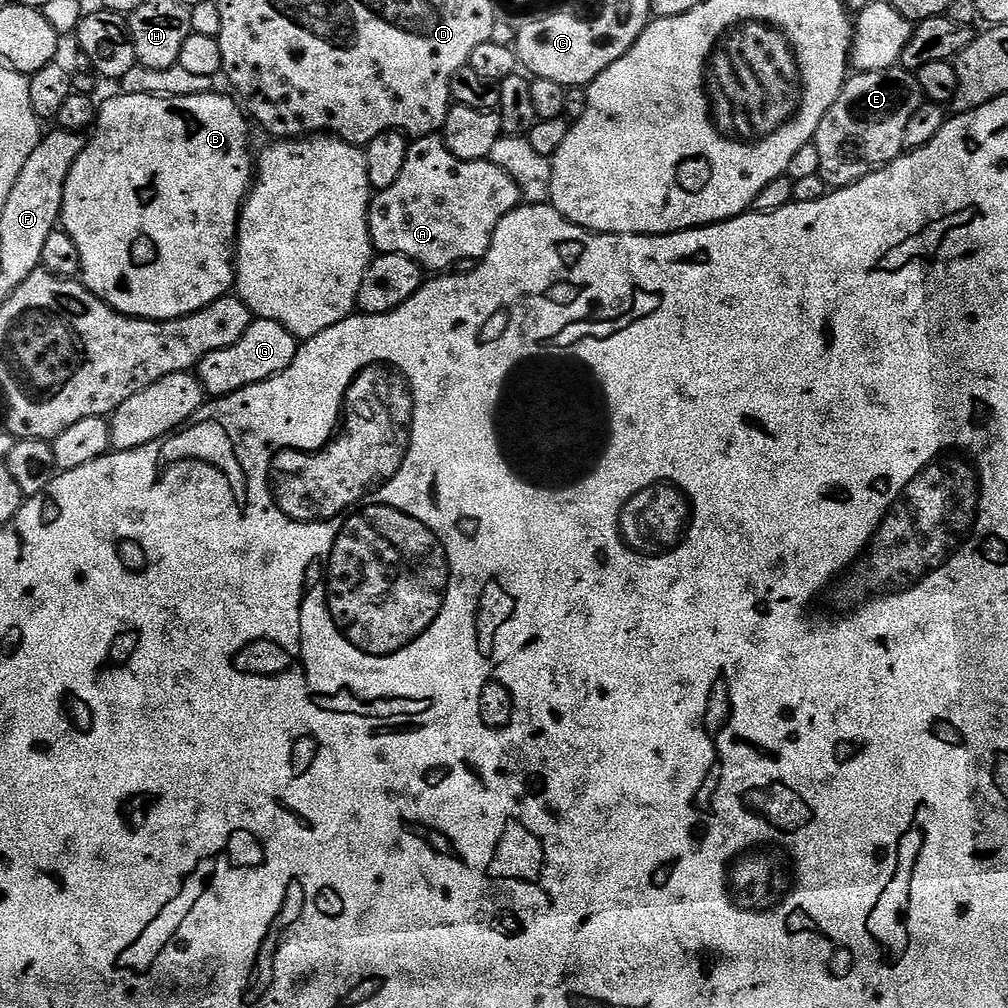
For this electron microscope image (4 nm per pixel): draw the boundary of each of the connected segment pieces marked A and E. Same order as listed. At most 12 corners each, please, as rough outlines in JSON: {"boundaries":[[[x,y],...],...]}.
{"boundaries":[[[439,135],[368,205],[380,254],[479,262],[520,207],[514,178]],[[902,67],[849,75],[814,141],[829,189],[905,151],[922,103]]]}

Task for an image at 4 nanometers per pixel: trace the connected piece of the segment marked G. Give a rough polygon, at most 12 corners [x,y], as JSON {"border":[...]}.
{"border":[[253,319],[226,350],[194,369],[209,397],[282,374],[298,341],[286,326]]}

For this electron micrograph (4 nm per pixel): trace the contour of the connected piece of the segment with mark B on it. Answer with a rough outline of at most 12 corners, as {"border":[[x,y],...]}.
{"border":[[231,95],[101,103],[60,220],[82,283],[177,320],[233,291]]}

